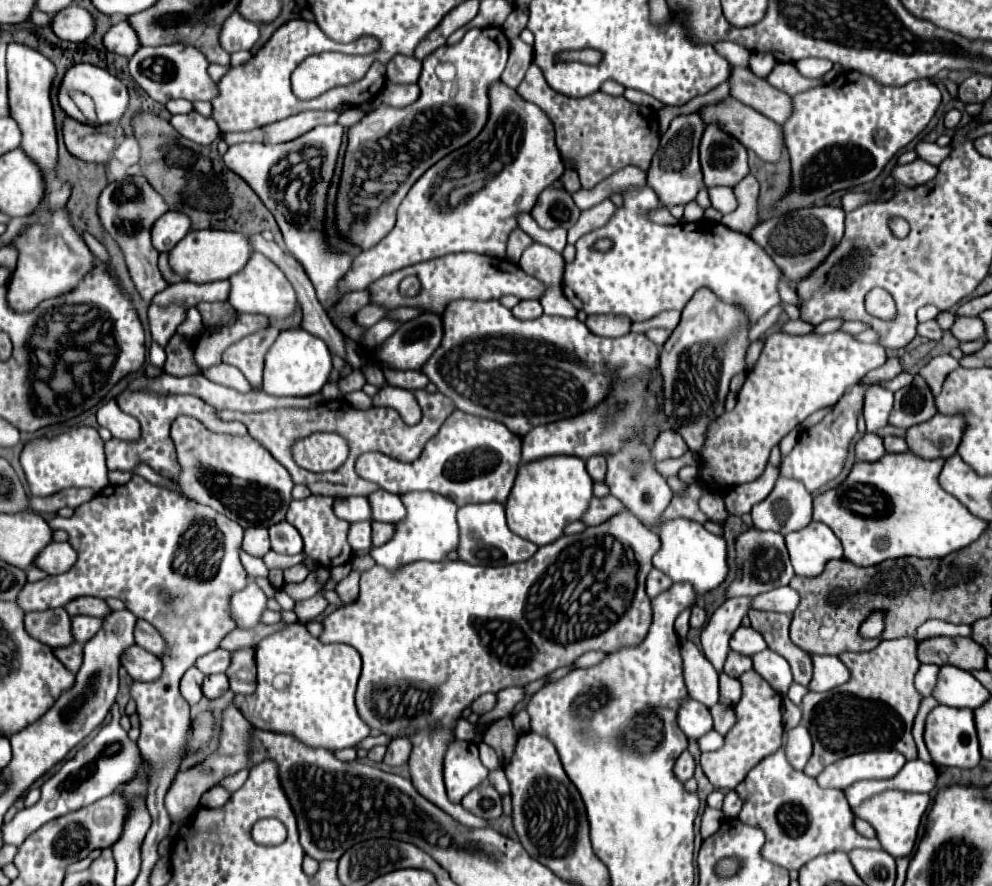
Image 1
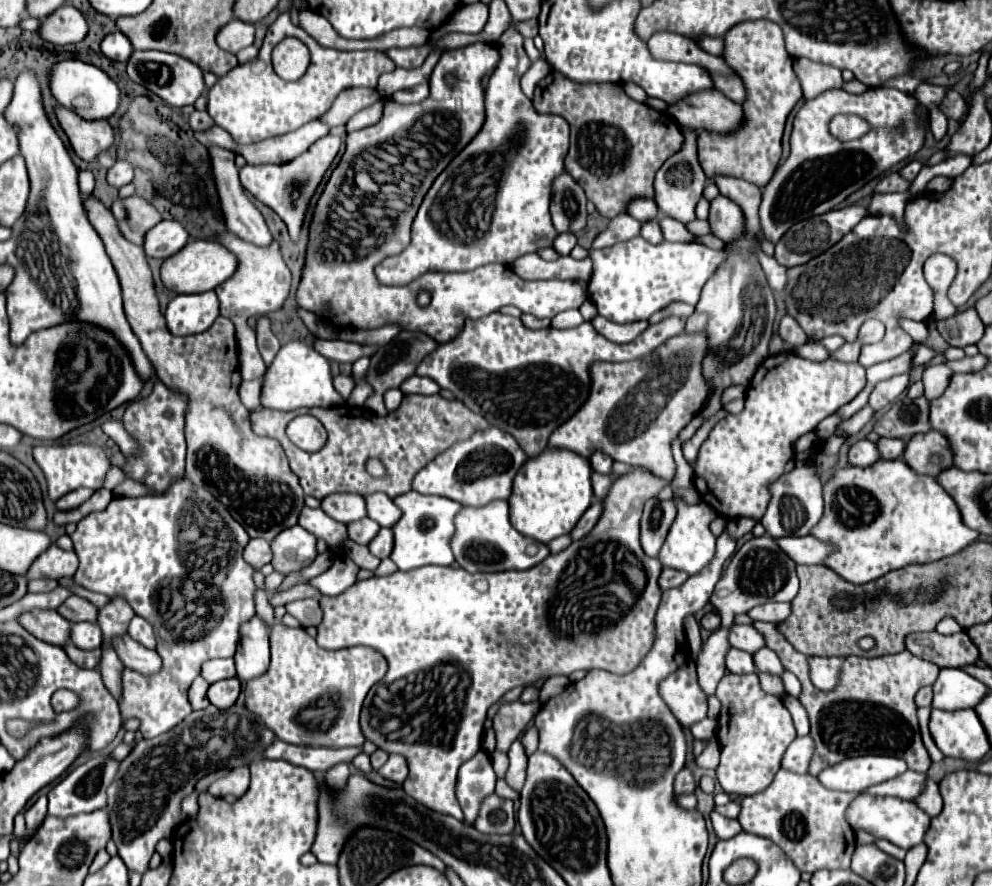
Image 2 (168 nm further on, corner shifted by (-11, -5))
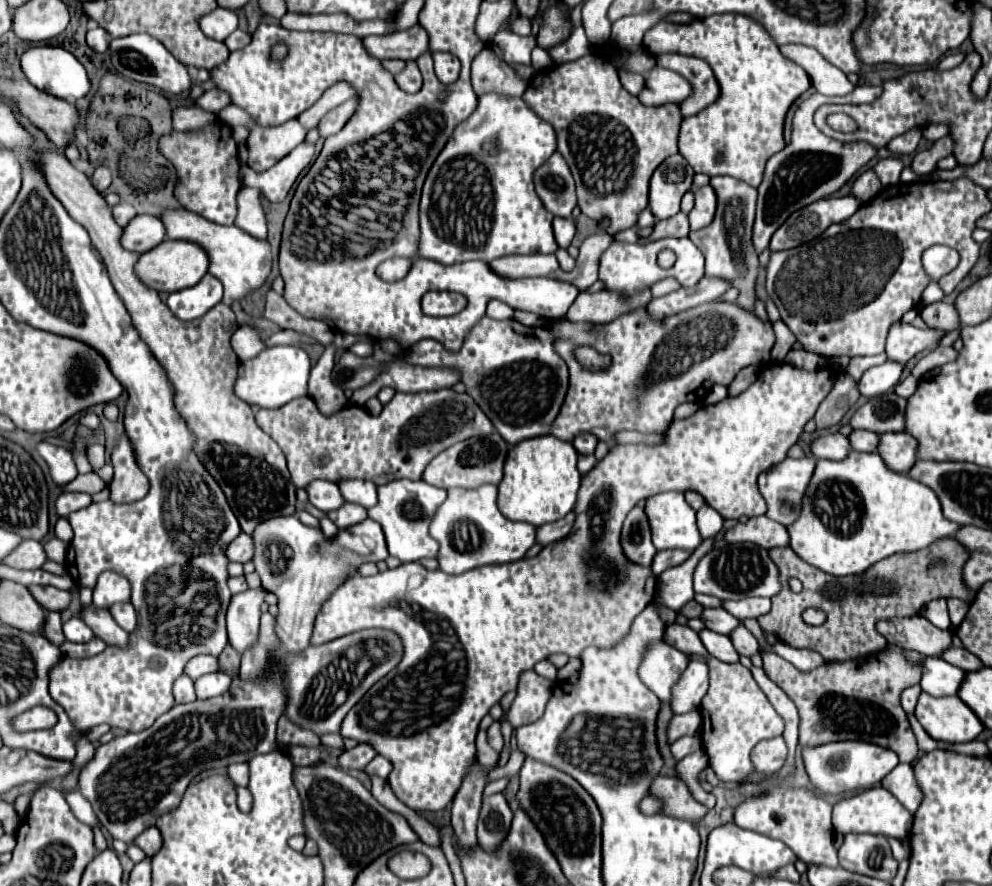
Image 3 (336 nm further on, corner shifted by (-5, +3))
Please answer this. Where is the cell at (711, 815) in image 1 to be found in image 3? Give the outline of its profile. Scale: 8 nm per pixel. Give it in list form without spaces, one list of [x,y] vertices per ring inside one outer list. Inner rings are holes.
[[[657,777],[651,785],[651,793],[663,801],[663,813],[675,815],[679,819],[699,819],[707,813],[701,803],[687,805],[687,785],[679,777]]]

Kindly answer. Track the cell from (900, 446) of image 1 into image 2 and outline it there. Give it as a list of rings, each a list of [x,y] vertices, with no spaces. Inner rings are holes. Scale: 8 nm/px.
[[[879,439],[877,451],[881,459],[901,459],[905,451],[905,441],[901,439]]]

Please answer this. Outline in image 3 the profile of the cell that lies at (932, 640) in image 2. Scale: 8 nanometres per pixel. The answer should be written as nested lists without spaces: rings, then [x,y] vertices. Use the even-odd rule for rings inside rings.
[[[919,615],[879,621],[877,631],[881,631],[889,645],[899,645],[925,657],[939,657],[953,645],[951,629],[937,629],[933,623]]]

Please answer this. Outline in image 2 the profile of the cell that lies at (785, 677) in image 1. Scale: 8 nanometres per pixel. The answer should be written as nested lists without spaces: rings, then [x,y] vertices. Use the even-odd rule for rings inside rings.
[[[763,647],[763,649],[753,653],[753,663],[755,663],[757,671],[763,671],[763,673],[781,675],[785,671],[783,665],[779,663],[779,657],[771,649],[767,649],[767,647]]]

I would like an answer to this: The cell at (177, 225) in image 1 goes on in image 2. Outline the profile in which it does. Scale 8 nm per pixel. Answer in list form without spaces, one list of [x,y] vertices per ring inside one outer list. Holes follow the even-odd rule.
[[[159,221],[145,233],[143,249],[147,257],[167,259],[187,245],[187,231],[175,221]]]

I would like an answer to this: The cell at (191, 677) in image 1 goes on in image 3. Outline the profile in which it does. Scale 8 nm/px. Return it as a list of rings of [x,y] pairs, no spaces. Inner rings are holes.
[[[181,675],[175,685],[173,685],[173,695],[175,695],[175,701],[177,703],[191,703],[195,701],[195,687],[193,687],[193,681],[187,677],[187,675]]]

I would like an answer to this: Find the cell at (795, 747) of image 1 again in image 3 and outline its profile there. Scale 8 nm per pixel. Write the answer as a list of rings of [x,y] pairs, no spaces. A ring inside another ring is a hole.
[[[783,737],[761,741],[751,751],[751,761],[755,765],[755,771],[765,773],[765,775],[779,771],[785,765],[785,759],[787,759],[787,745]]]

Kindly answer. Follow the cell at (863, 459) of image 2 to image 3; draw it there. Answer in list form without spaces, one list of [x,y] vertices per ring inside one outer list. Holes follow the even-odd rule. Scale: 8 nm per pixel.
[[[835,433],[835,435],[823,435],[811,443],[811,451],[817,459],[835,459],[841,461],[849,455],[851,443],[849,437]]]

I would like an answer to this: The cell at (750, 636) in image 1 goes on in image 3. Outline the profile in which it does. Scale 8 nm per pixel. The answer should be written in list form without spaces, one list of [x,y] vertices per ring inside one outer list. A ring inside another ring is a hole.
[[[719,607],[719,609],[705,609],[703,611],[703,621],[705,621],[707,629],[717,631],[721,635],[731,635],[735,631],[737,623],[741,623],[737,617],[733,617],[723,607]]]

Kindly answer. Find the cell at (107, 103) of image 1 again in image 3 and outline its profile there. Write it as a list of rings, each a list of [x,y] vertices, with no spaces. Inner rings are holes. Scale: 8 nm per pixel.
[[[33,47],[23,53],[21,67],[25,77],[45,93],[51,93],[55,97],[61,97],[65,101],[77,101],[83,99],[91,91],[91,81],[87,75],[87,69],[65,49],[61,47]]]

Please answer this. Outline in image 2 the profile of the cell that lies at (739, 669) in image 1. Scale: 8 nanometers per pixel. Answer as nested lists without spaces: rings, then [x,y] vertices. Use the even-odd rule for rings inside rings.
[[[733,649],[727,651],[725,655],[725,665],[731,673],[755,673],[755,665],[753,665],[753,657],[745,651]]]

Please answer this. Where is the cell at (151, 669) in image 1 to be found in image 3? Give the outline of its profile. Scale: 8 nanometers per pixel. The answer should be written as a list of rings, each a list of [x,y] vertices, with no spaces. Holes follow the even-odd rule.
[[[95,605],[83,609],[81,613],[83,621],[93,629],[95,637],[103,639],[107,645],[115,645],[115,647],[127,647],[129,645],[129,633],[123,631],[115,619],[111,617],[111,613],[107,609],[97,609]]]

